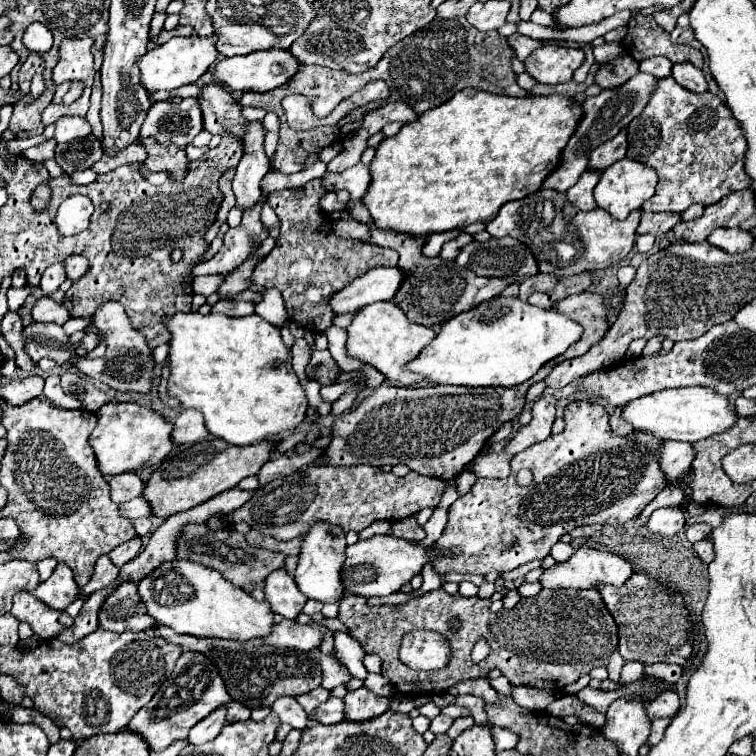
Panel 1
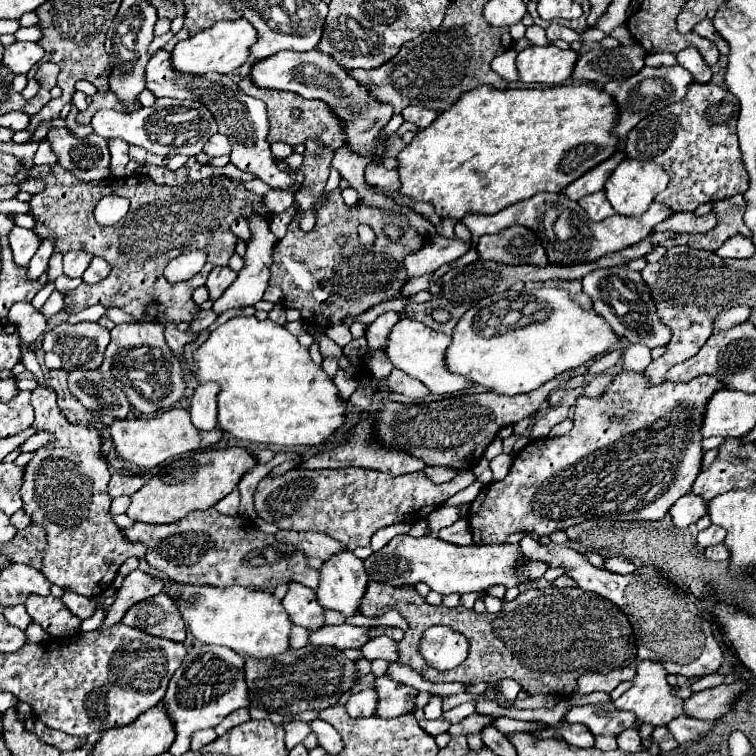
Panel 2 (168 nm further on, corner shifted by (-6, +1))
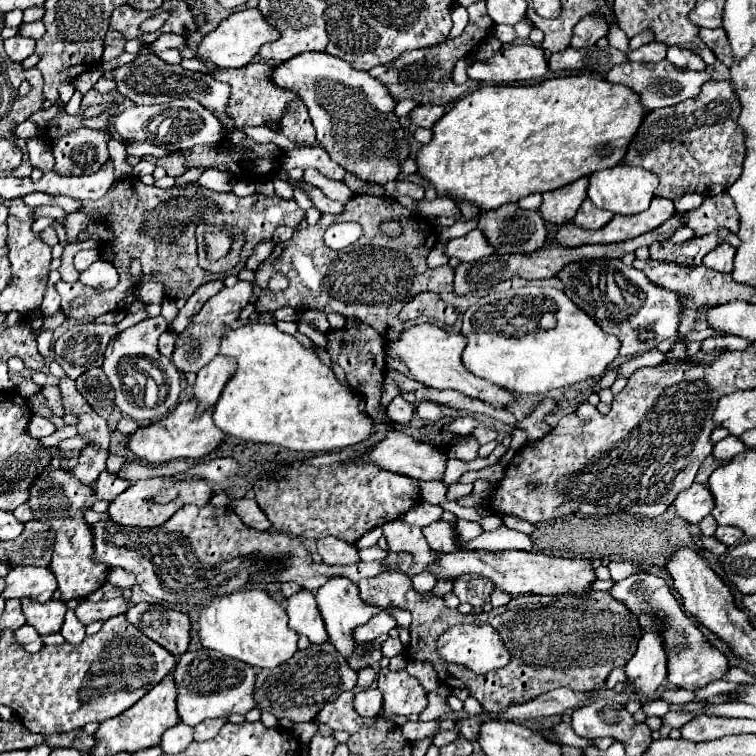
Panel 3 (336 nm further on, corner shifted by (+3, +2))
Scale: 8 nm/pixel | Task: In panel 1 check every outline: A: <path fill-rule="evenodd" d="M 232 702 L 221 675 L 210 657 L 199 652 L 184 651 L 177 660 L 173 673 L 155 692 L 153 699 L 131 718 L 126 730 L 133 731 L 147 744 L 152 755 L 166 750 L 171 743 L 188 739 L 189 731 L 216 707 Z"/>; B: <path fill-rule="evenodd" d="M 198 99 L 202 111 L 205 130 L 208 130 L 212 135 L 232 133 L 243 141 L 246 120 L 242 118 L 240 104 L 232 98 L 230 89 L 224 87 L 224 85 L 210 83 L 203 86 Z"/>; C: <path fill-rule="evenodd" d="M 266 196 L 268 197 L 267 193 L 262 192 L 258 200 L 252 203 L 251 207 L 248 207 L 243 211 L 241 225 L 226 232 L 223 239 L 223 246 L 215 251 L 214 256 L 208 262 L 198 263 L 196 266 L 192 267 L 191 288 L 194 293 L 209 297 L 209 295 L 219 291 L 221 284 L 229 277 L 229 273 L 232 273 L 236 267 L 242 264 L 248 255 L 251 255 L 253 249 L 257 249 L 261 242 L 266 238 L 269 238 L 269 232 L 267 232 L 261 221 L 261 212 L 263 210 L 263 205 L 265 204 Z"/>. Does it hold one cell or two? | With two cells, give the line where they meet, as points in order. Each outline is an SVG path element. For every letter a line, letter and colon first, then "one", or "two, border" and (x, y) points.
A: one
B: one
C: two, border (228, 273), (204, 274), (192, 277)

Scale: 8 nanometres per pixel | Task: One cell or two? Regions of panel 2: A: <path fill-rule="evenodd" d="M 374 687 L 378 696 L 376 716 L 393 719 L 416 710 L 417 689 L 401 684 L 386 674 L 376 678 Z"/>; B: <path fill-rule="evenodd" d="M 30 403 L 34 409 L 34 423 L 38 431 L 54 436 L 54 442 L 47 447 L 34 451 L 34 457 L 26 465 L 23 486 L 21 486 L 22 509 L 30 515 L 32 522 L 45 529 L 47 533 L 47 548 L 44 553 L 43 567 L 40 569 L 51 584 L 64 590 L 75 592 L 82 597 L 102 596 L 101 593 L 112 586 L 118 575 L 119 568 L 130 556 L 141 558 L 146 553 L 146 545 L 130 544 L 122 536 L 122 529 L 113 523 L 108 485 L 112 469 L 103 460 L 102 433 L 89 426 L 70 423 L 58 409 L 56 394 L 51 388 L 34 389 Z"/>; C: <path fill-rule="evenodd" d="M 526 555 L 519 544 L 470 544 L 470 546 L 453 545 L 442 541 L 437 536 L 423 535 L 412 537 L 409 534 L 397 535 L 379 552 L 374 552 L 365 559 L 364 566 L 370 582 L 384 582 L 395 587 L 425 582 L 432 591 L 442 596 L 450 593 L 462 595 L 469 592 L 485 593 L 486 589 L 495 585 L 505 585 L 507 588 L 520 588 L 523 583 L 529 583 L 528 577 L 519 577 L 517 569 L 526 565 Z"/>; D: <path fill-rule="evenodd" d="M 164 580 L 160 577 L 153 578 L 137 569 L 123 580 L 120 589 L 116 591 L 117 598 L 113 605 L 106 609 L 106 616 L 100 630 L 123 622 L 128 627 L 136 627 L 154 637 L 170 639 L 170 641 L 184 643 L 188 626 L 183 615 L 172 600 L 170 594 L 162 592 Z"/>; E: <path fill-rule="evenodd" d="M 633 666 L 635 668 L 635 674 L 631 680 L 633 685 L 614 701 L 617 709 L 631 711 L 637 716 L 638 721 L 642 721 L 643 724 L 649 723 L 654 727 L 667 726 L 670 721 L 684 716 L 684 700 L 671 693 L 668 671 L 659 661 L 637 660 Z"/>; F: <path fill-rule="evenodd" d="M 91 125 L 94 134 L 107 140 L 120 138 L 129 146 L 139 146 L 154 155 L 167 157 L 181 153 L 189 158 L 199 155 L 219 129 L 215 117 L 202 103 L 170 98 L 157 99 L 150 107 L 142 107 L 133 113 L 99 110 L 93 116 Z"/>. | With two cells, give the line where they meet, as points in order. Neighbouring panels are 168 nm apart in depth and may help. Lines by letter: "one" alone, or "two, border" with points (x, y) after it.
A: one
B: one
C: one
D: two, border (161, 592), (134, 604), (122, 616), (122, 621)
E: one
F: one

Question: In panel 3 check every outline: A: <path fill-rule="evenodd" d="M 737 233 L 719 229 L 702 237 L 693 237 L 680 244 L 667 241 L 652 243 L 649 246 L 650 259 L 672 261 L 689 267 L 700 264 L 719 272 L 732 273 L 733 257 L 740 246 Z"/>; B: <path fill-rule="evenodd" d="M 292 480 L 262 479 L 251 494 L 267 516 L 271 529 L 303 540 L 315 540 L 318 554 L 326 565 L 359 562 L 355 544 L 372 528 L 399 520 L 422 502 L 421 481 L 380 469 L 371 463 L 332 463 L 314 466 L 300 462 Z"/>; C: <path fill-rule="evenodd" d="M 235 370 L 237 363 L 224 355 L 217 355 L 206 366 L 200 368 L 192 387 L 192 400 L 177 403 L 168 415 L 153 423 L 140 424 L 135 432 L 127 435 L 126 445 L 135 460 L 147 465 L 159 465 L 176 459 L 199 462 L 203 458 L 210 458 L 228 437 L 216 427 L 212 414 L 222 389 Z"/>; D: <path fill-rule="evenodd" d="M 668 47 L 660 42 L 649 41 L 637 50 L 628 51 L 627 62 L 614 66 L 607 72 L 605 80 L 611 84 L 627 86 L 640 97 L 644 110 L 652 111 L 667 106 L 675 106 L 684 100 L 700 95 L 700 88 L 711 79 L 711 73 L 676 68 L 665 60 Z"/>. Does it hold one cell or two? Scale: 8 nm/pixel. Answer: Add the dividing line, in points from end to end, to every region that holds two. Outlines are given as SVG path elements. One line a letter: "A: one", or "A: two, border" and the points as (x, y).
A: two, border (736, 249), (727, 241), (721, 241), (702, 259), (703, 263)
B: two, border (314, 539), (332, 535), (354, 545)
C: two, border (192, 400), (196, 403), (196, 410), (198, 412), (203, 411), (207, 407), (212, 407)
D: two, border (664, 60), (662, 59), (657, 62), (627, 61)

